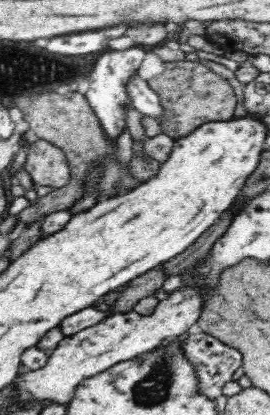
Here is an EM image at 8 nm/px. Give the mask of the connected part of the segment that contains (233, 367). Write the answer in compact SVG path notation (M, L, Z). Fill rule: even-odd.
M203 332L183 338L183 349L199 376L200 391L211 399L219 397L225 384L242 367L242 353Z

